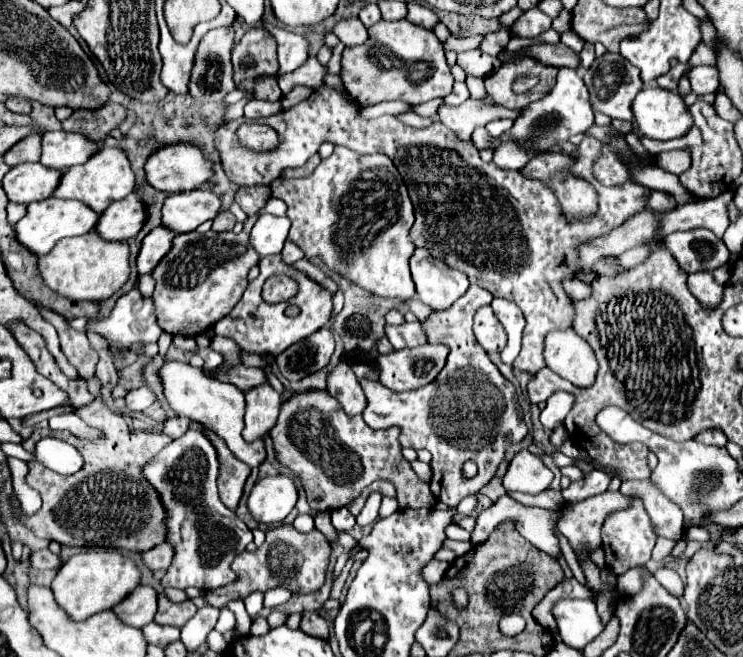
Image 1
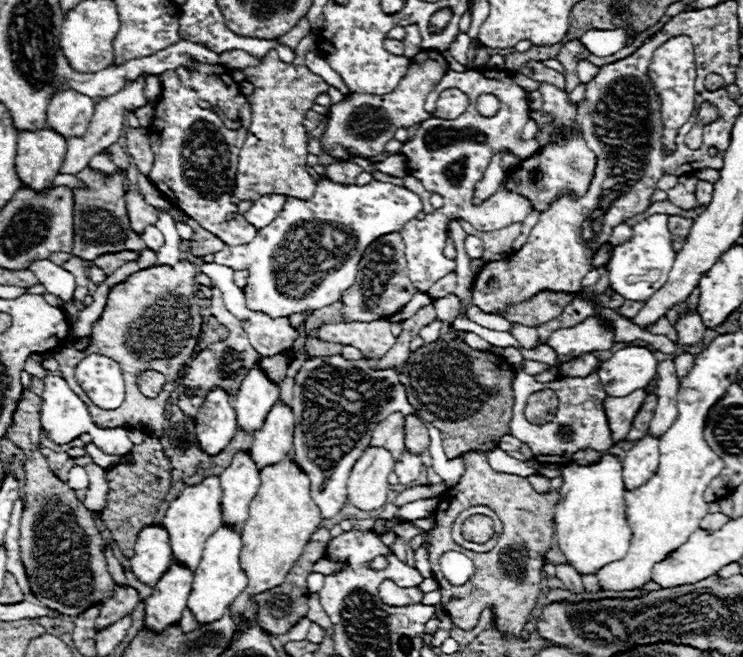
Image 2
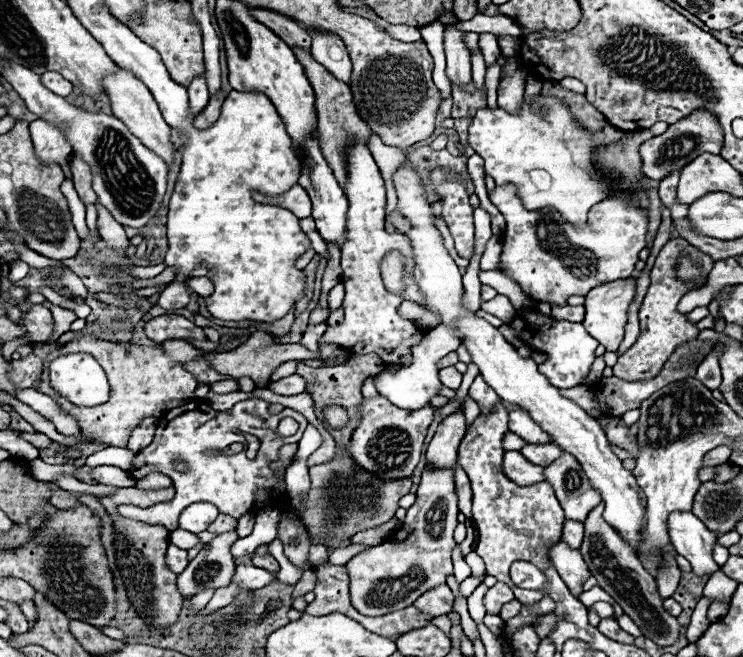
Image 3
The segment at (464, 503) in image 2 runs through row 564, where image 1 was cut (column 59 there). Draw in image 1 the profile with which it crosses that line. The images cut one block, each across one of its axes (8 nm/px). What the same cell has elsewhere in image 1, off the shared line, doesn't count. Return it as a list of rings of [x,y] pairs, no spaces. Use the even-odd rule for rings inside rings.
[[[94,376],[87,380],[88,390],[94,396],[94,402],[78,408],[76,414],[88,422],[88,426],[98,428],[104,438],[100,440],[80,440],[72,436],[70,432],[54,432],[50,428],[36,428],[34,434],[24,440],[24,448],[32,450],[36,448],[36,442],[42,438],[58,438],[66,440],[72,446],[76,446],[86,464],[80,472],[72,476],[56,474],[54,470],[46,468],[42,462],[32,460],[30,472],[26,476],[26,482],[40,492],[42,496],[42,508],[34,516],[20,514],[20,504],[14,498],[16,512],[20,520],[38,536],[56,540],[66,546],[112,546],[120,550],[130,552],[146,552],[160,542],[166,540],[166,520],[168,514],[160,494],[154,490],[154,486],[146,480],[142,474],[142,468],[164,448],[172,442],[170,436],[164,432],[148,432],[148,430],[130,430],[126,420],[112,412],[100,395],[101,382]]]

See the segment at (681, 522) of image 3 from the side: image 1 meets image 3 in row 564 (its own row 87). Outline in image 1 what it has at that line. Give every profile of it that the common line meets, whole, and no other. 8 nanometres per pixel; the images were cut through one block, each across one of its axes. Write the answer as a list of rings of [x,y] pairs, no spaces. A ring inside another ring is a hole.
[[[696,66],[690,70],[690,84],[692,84],[692,92],[702,96],[702,94],[710,94],[718,90],[718,72],[716,66]]]

